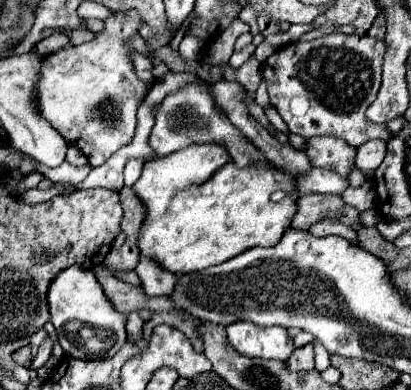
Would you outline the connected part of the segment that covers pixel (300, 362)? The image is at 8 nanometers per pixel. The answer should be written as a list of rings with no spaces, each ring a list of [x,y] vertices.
[[[313,343],[301,347],[301,349],[295,349],[295,353],[287,359],[287,367],[291,371],[309,371],[315,367],[313,363],[313,357],[315,357],[315,351],[313,351]]]

